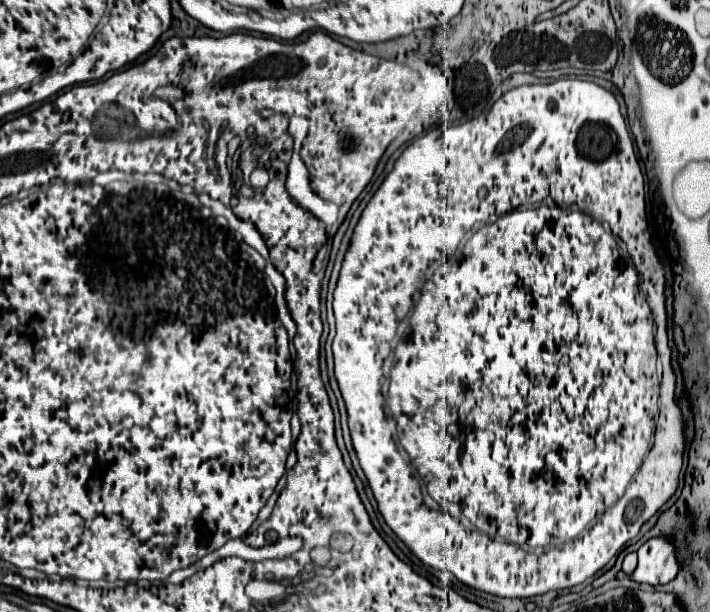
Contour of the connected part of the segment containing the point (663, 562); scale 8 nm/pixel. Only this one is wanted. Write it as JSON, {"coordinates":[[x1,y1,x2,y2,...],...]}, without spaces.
{"coordinates":[[653,537,639,549,639,565,633,575,619,573,619,579,629,577,637,583,649,583,649,585,663,585,673,581,673,577,679,573,677,563,677,549,673,549,673,541,669,537]]}

